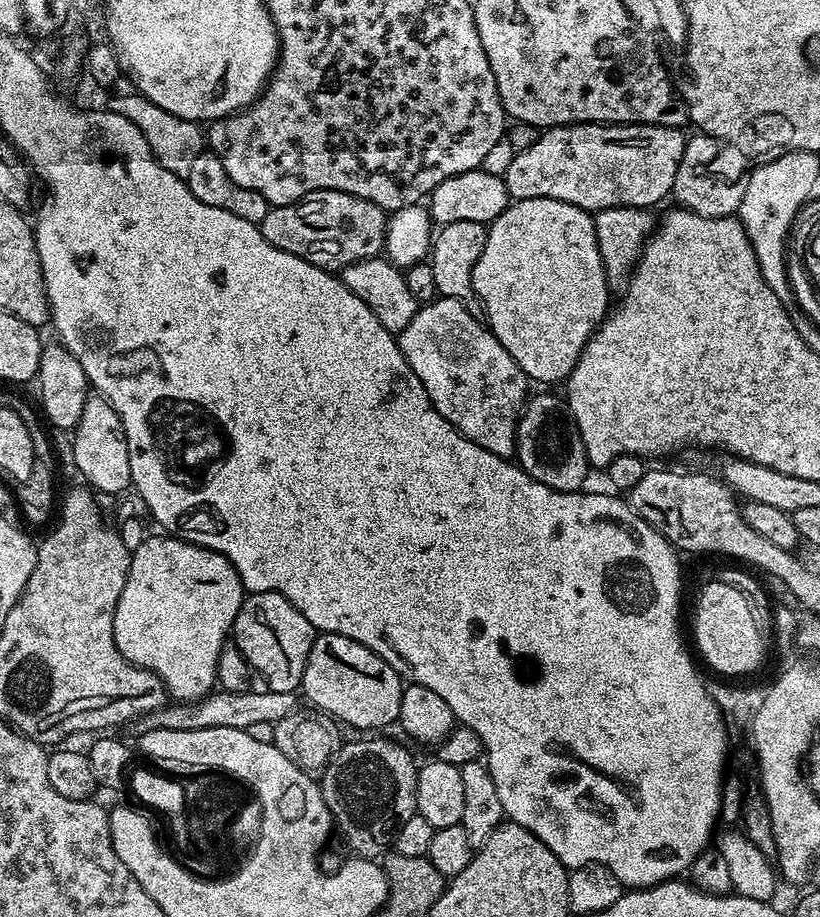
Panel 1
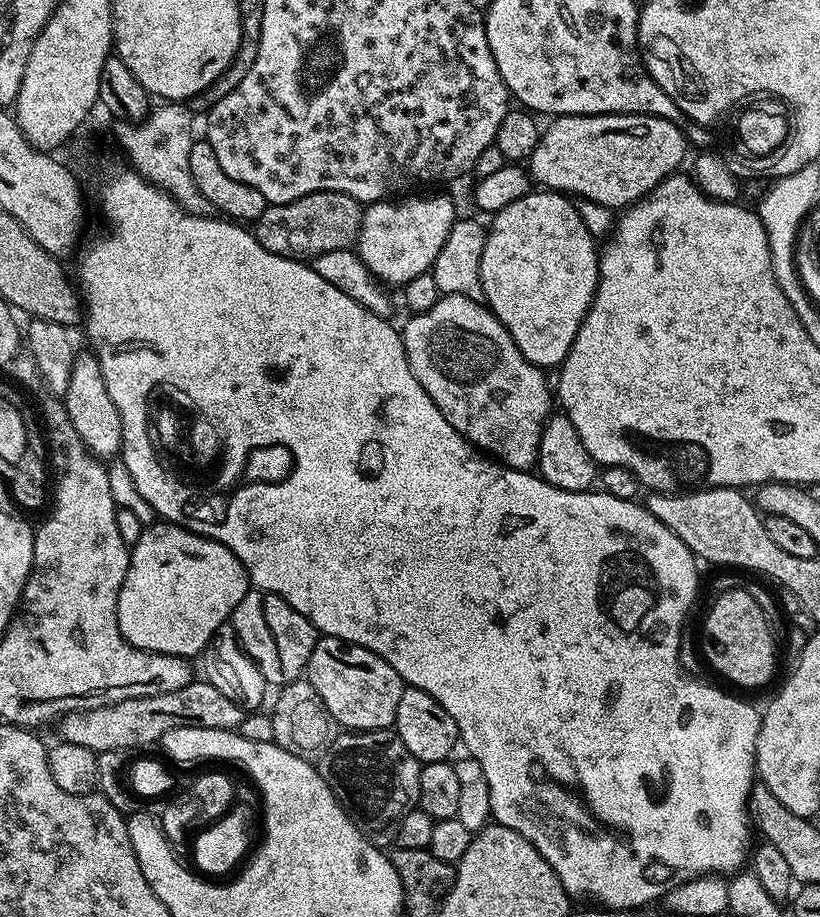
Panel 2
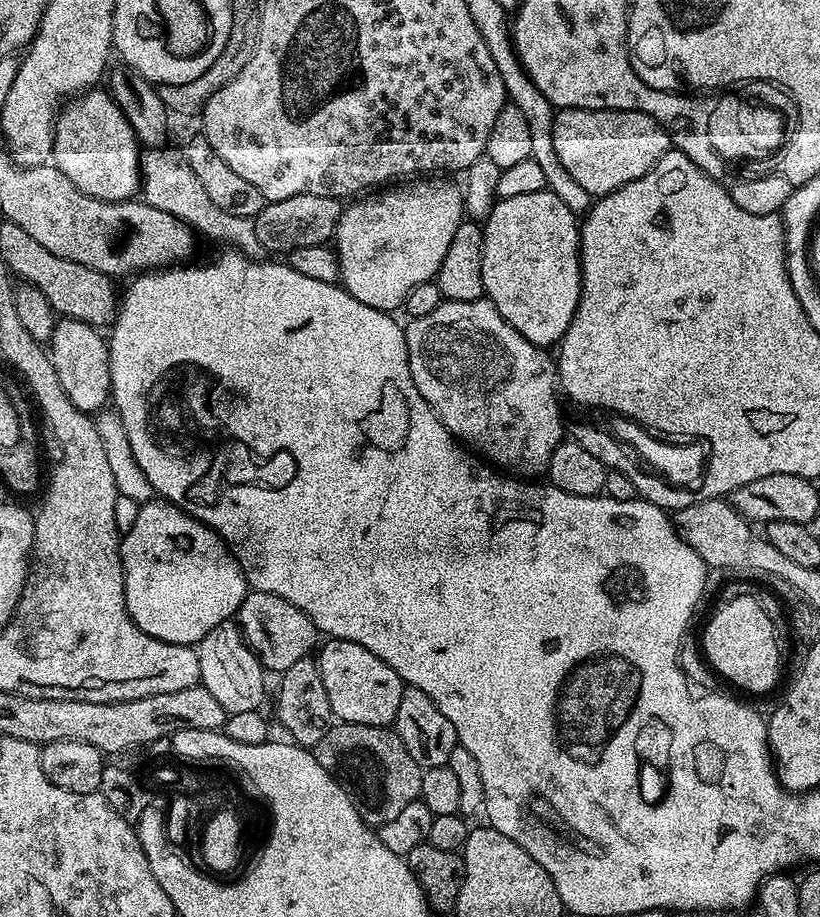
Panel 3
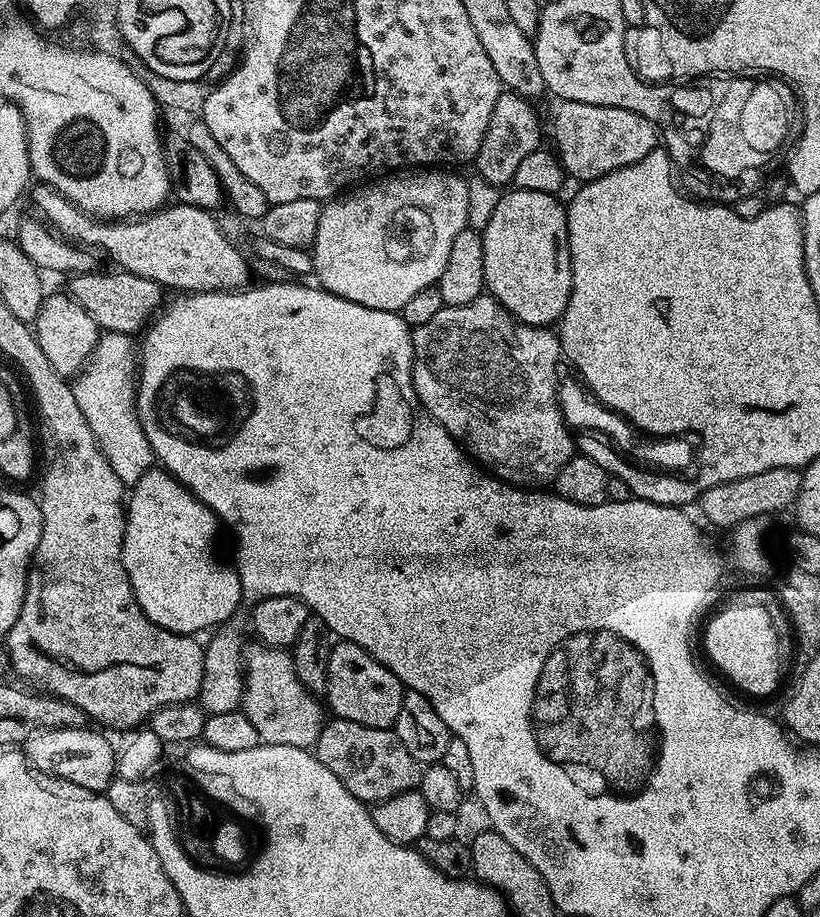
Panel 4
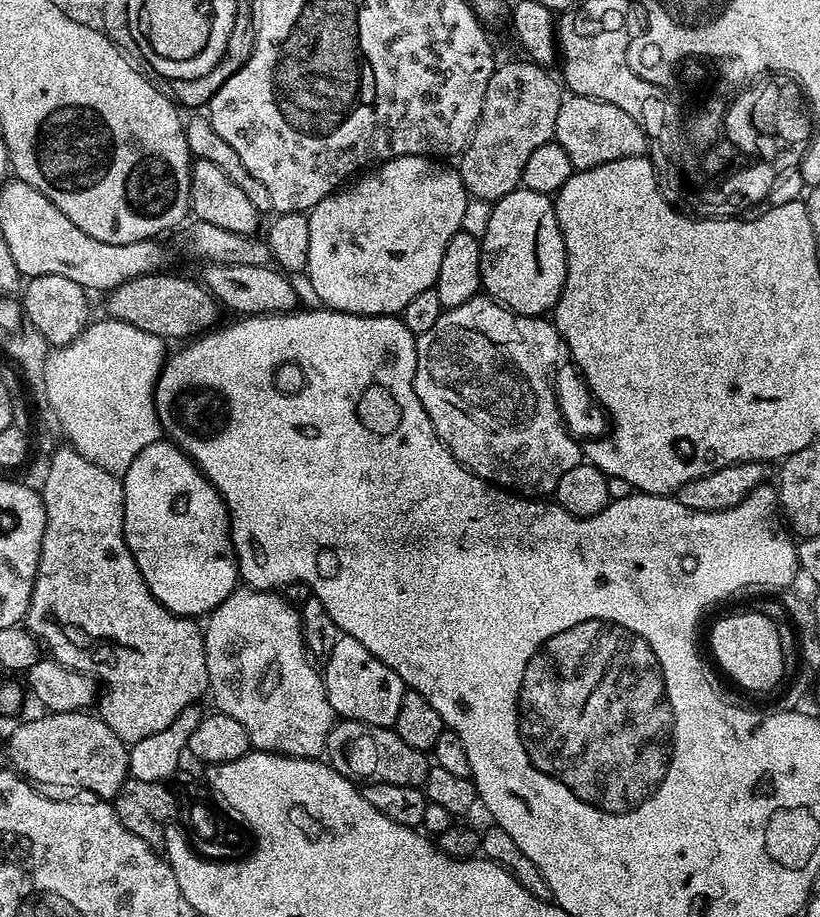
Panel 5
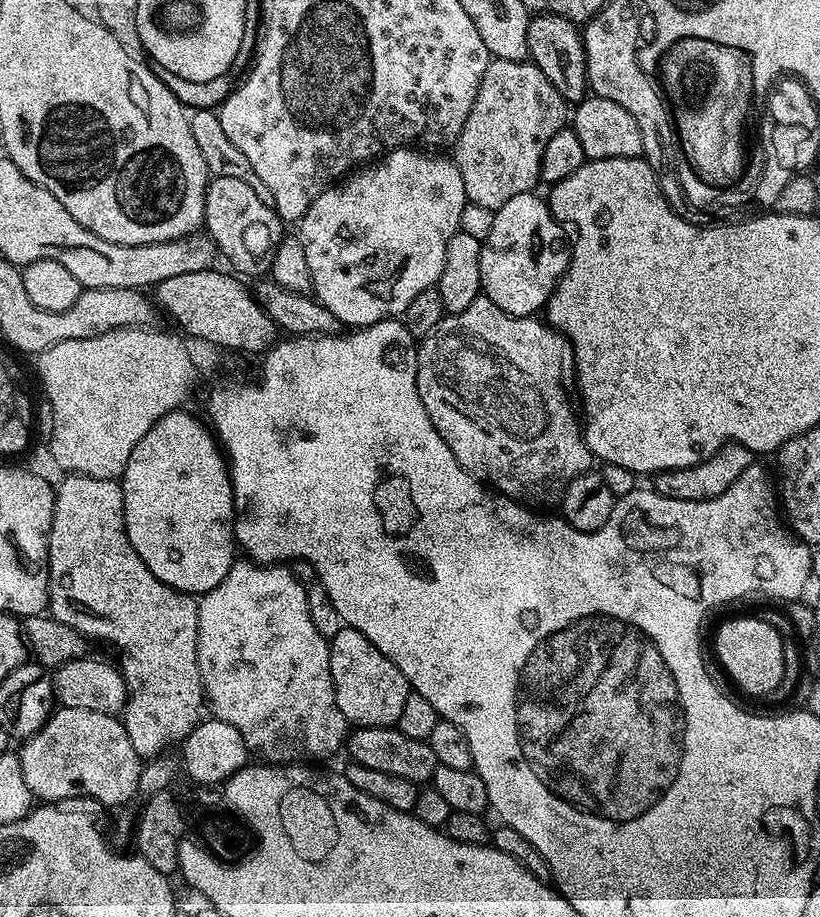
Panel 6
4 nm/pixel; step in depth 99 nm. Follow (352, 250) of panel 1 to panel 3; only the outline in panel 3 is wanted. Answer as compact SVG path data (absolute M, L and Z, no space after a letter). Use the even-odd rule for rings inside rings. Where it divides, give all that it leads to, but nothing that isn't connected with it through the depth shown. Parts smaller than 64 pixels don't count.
M294 194L294 198L282 198L265 203L264 208L254 217L254 230L258 234L258 242L270 254L287 254L294 250L302 250L302 246L318 246L328 244L335 237L336 227L340 225L342 204L335 196L323 196L322 194Z

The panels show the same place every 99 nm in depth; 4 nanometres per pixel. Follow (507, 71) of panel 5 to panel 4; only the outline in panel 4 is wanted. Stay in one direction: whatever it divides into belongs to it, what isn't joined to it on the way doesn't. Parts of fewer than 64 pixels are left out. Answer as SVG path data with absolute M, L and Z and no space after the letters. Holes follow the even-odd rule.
M501 91L498 102L494 102L494 114L490 114L490 126L486 126L486 138L482 138L482 146L478 146L474 161L475 175L497 186L512 184L518 165L542 144L540 116L532 104L535 103L529 97L520 96L517 92Z

